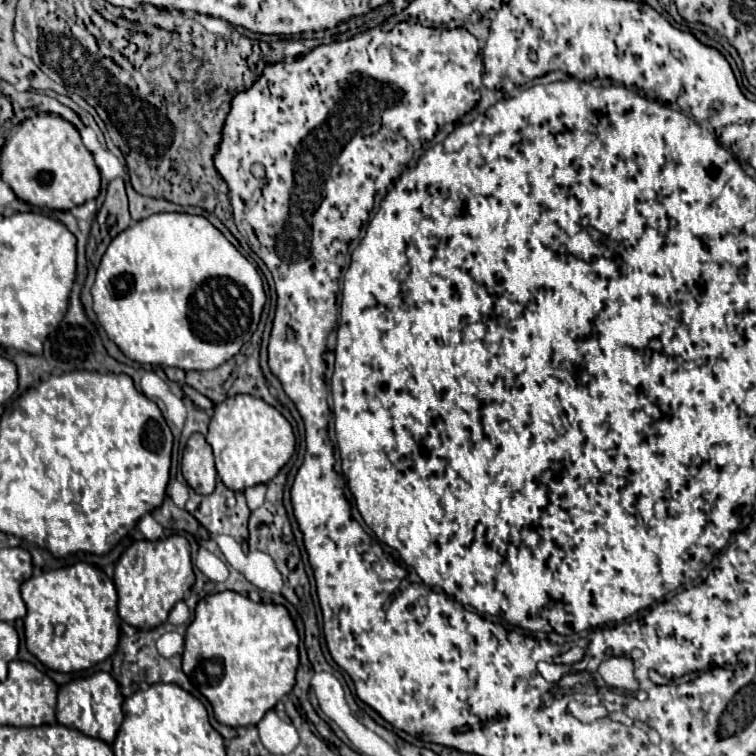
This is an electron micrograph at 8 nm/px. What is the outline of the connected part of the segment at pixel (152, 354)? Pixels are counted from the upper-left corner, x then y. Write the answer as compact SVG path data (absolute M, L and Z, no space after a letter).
M159 212L153 214L145 220L135 222L133 226L129 226L125 232L119 232L111 244L107 246L99 270L97 270L97 278L95 284L91 288L91 296L93 296L93 310L97 314L99 324L105 328L109 340L113 340L121 352L141 364L159 364L159 366L177 366L187 370L211 370L221 366L225 360L229 360L231 356L235 356L239 352L239 348L243 346L243 342L247 342L261 318L261 310L265 304L265 292L263 292L263 282L261 276L257 272L257 268L205 218L205 216L197 216L197 214L187 214L187 212Z

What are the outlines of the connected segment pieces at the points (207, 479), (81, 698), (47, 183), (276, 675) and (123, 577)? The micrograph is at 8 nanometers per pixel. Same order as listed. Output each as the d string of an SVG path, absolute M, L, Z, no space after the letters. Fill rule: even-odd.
M193 434L187 440L187 446L183 450L181 460L181 472L187 484L201 494L209 494L215 488L217 470L213 464L211 446L205 442L203 434Z
M93 672L87 678L77 678L61 686L57 696L57 722L111 744L123 722L123 694L119 684L107 672Z
M41 112L29 120L23 120L15 132L11 134L11 138L5 142L3 150L1 150L1 178L3 182L7 182L15 196L31 206L47 206L51 210L71 210L73 206L79 206L91 198L95 198L99 194L99 186L101 186L101 176L99 170L95 166L93 154L85 148L77 128L73 124L69 124L65 118L57 116L57 114L47 114Z
M231 590L209 594L199 600L195 618L185 632L183 672L199 688L199 692L211 702L215 718L231 728L255 726L267 710L271 710L295 684L295 672L299 666L299 634L291 620L291 614L281 604L253 602L247 596Z
M173 534L161 540L137 540L119 558L113 574L117 588L119 616L139 628L151 630L167 620L169 610L183 600L185 592L193 586L195 574L191 564L191 548L185 536Z

